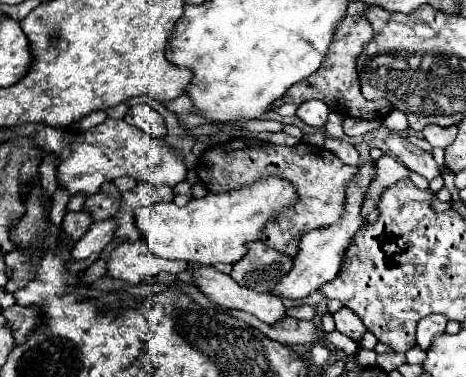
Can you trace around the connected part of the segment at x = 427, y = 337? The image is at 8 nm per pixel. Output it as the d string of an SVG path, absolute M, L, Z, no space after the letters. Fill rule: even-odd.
M431 314L427 318L423 318L417 326L417 346L427 352L433 338L437 334L443 334L445 332L445 324L447 324L447 318L441 316L441 314Z

